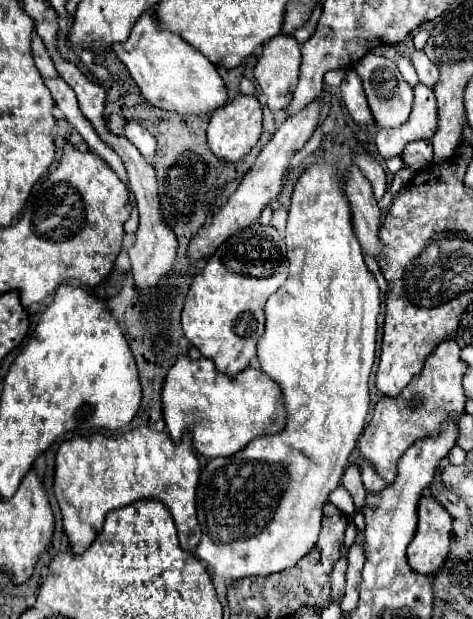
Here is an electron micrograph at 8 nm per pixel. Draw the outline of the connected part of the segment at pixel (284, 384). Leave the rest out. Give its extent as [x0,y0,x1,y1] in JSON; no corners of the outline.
[195,163,379,579]

